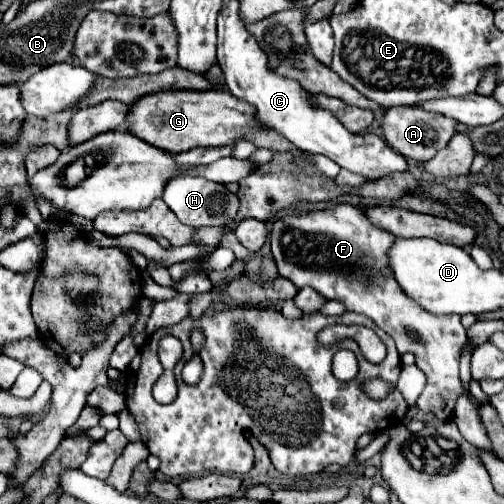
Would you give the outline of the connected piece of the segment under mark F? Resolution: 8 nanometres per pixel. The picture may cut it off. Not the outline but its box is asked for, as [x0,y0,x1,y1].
[270,203,468,421]

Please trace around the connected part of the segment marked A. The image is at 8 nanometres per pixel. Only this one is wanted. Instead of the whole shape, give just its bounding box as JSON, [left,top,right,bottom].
[382,107,458,161]

